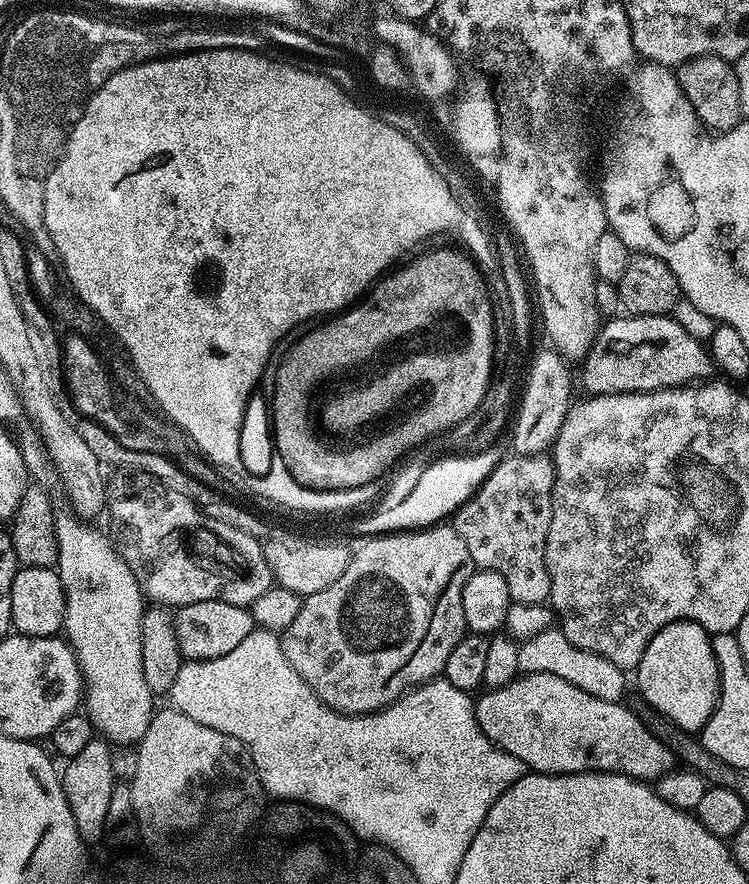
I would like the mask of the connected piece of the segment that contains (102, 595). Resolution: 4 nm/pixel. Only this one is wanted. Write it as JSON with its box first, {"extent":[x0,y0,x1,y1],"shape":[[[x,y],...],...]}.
{"extent":[56,514,154,746],"shape":[[[67,514],[57,515],[56,517],[56,537],[58,538],[58,558],[56,559],[56,568],[60,573],[60,581],[64,587],[64,627],[66,639],[72,646],[73,652],[76,653],[76,660],[80,664],[80,674],[82,677],[82,704],[86,709],[86,715],[92,722],[93,729],[103,739],[107,740],[109,745],[117,746],[116,744],[132,744],[139,745],[143,735],[146,734],[147,727],[150,726],[151,718],[154,713],[154,695],[147,688],[145,675],[142,674],[142,628],[143,616],[146,611],[146,597],[140,591],[138,582],[134,578],[134,574],[130,570],[130,566],[126,566],[126,562],[122,562],[122,558],[116,553],[116,545],[107,535],[104,536],[98,529],[92,528],[89,523],[83,522],[75,515]]]}

